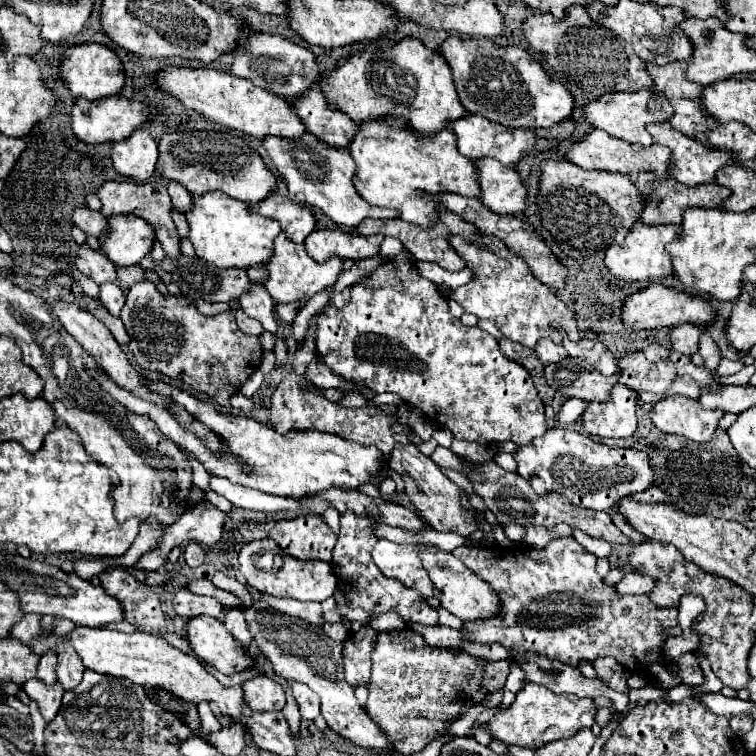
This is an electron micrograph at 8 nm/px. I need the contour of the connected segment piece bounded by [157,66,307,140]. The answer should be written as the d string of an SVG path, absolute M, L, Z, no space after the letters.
M171 66L165 68L163 74L159 74L157 84L165 94L179 98L187 108L203 114L205 118L233 130L241 130L261 140L267 136L283 136L283 138L299 140L307 132L305 124L299 120L297 112L291 108L291 102L287 98L263 90L243 78L237 78L221 70L213 70L213 68L191 70L191 68Z

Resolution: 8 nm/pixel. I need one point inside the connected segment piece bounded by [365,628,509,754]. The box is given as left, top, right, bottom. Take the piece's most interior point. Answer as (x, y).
(416, 690)

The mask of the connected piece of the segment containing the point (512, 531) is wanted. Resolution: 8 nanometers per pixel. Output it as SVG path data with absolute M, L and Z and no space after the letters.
M511 522L511 524L503 526L503 530L505 530L505 536L507 536L509 540L513 540L513 542L521 542L521 540L523 540L523 526L521 526L521 524Z

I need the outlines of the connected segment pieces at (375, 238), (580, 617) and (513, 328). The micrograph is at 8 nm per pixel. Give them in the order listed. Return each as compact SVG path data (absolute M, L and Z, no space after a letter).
M341 228L315 230L305 240L305 248L307 248L307 254L311 258L315 258L317 262L325 262L333 256L363 260L363 258L373 258L379 254L383 238L385 238L385 234L361 236L361 234L345 232Z
M557 538L555 542L549 542L545 548L517 548L513 552L509 550L479 550L479 548L457 548L453 552L455 558L459 558L469 570L473 570L479 578L489 582L499 594L503 602L503 612L489 620L477 620L467 622L463 636L471 642L483 642L493 644L499 642L507 650L519 648L519 650L535 650L545 654L547 658L555 658L561 662L567 662L569 666L579 666L579 662L595 662L603 656L615 656L621 666L625 666L629 672L647 676L649 666L653 662L663 660L663 644L667 640L665 630L677 626L677 606L659 608L655 606L647 596L619 596L613 584L605 584L603 578L595 572L597 558L587 552L581 544L577 544L573 538Z
M453 236L453 248L457 250L457 254L463 254L467 266L475 270L475 278L469 284L453 290L449 298L463 306L465 312L475 314L477 318L495 320L499 330L507 338L527 348L535 348L537 340L545 338L553 330L565 332L571 340L579 340L575 312L563 300L559 300L549 286L545 286L533 276L533 272L529 270L521 256L513 254L497 238L483 236L483 240L487 242L487 248L471 244L465 238Z

